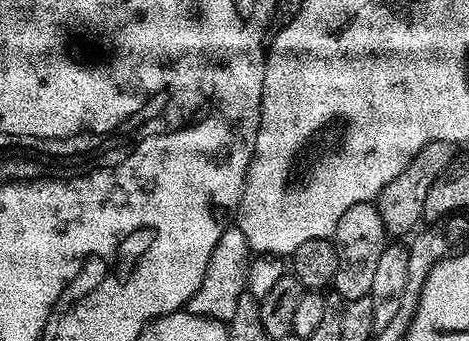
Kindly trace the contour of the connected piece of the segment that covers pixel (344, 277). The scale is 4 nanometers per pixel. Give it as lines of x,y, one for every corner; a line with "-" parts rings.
364,201
355,203
355,207
347,207
347,211
339,215
339,223
331,240
337,256
337,270
331,282
332,288
346,303
369,296
379,255
383,255
387,244
383,219
379,219
376,204
373,201

